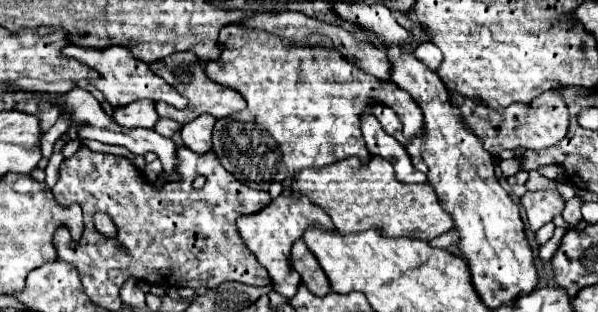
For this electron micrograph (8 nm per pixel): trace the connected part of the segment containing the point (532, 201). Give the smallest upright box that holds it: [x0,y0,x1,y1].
[521,191,565,231]

